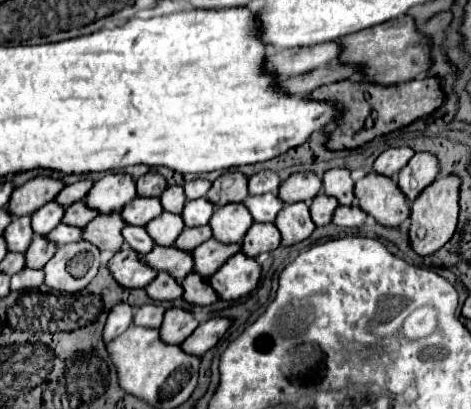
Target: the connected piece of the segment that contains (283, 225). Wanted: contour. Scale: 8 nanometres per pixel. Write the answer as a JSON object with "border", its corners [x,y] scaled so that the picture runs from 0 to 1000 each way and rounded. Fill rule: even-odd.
{"border":[[[648,494],[601,504],[580,548],[597,567],[597,601],[631,597],[652,577],[660,577],[660,567],[669,562],[669,548],[660,543],[656,528],[656,504]]]}

